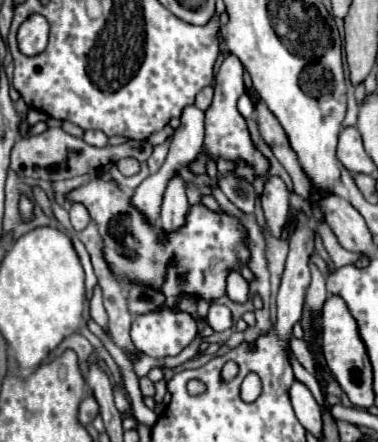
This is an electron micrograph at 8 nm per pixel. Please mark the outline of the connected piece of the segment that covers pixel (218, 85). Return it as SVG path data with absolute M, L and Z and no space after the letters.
M229 53L225 61L221 63L219 73L215 75L215 97L211 107L205 111L205 147L209 149L211 157L217 161L217 157L223 157L227 161L245 159L249 165L255 167L255 175L267 175L267 159L257 151L257 147L251 143L245 119L237 111L237 99L245 93L243 87L243 63L237 59L237 55Z

